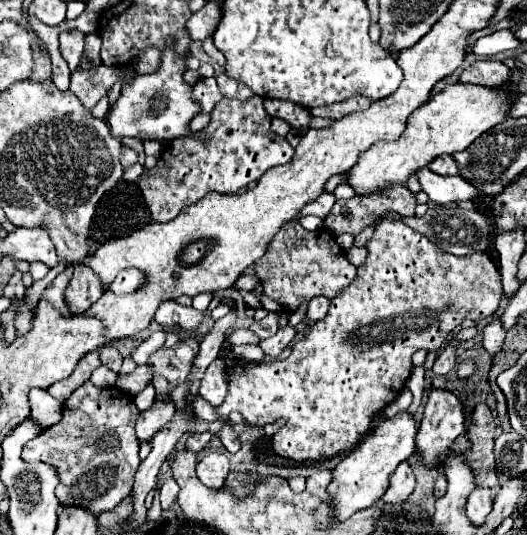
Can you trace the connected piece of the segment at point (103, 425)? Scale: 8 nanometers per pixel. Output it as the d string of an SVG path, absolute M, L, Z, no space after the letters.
M91 382L79 386L63 404L63 418L25 444L25 462L45 462L55 466L59 486L55 496L63 506L83 506L91 514L113 510L129 496L133 476L139 466L139 442L135 438L137 406L119 388L97 388Z

